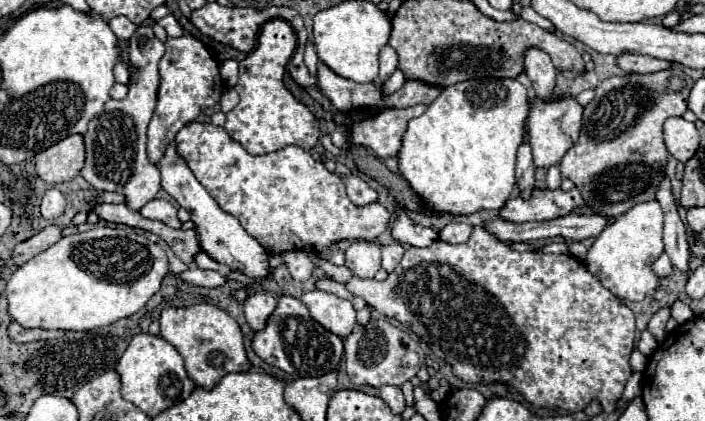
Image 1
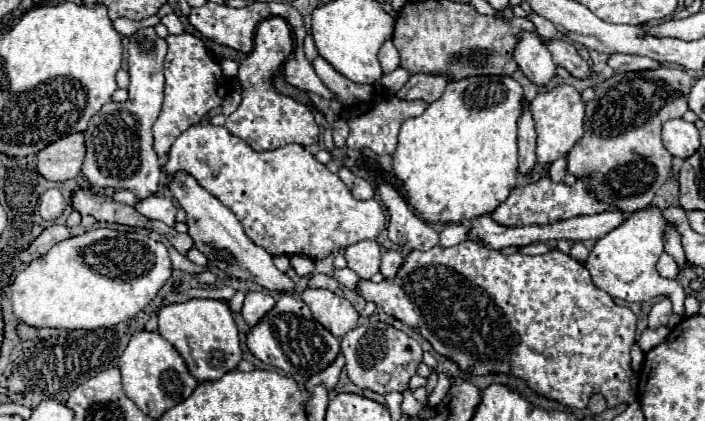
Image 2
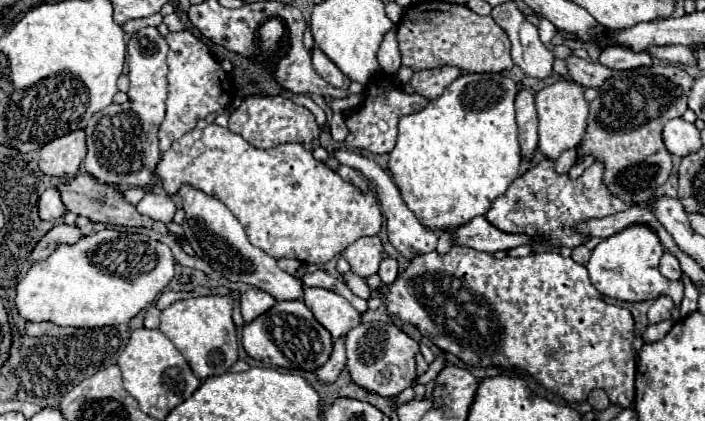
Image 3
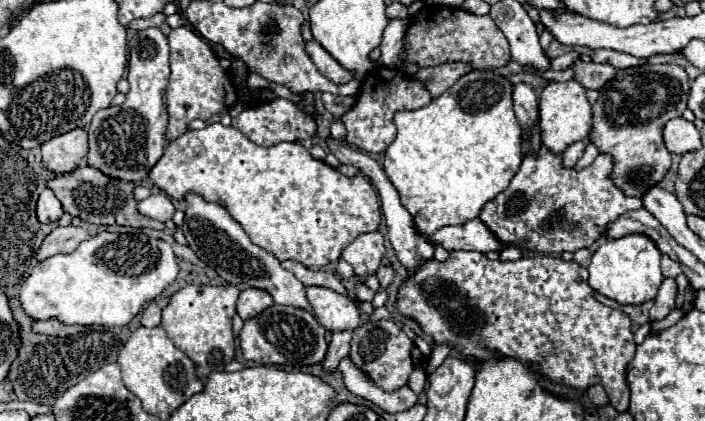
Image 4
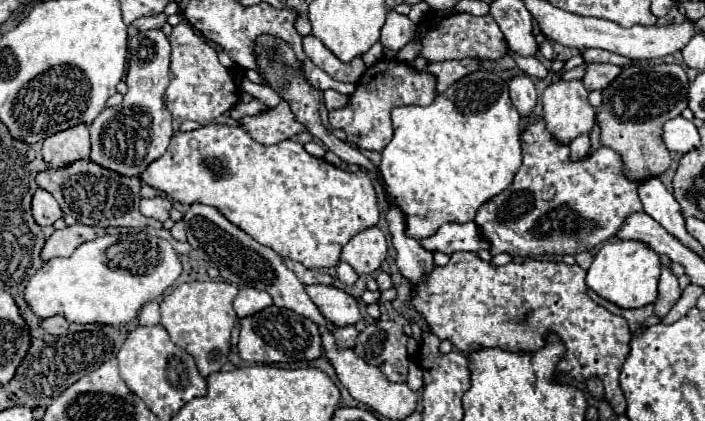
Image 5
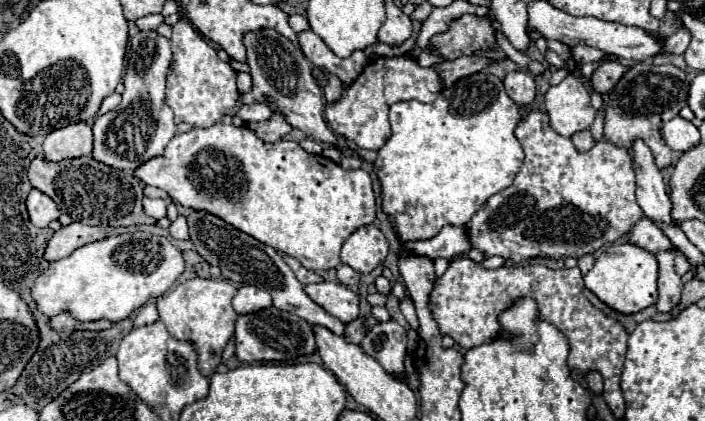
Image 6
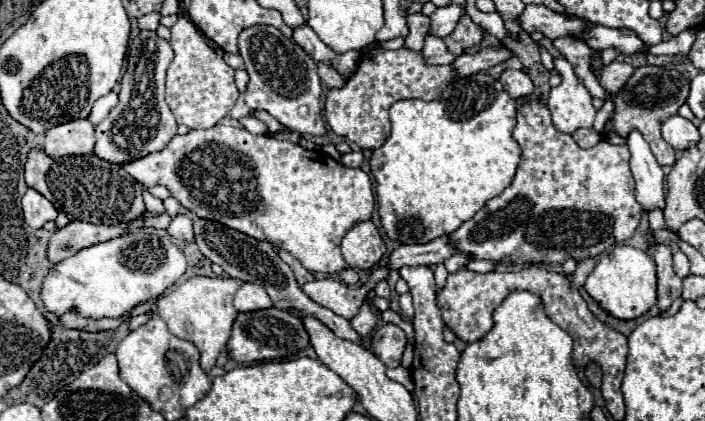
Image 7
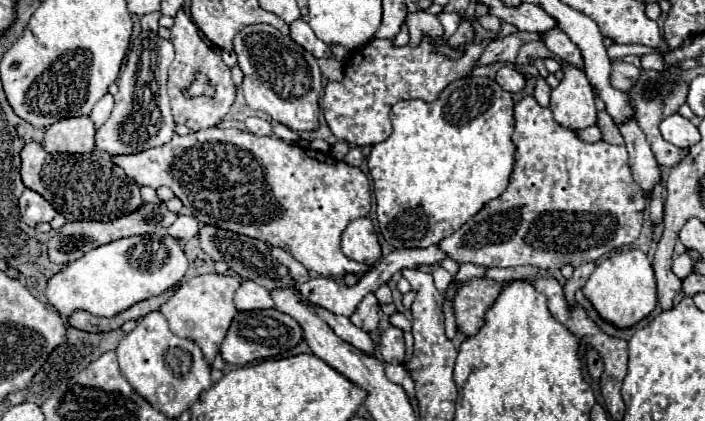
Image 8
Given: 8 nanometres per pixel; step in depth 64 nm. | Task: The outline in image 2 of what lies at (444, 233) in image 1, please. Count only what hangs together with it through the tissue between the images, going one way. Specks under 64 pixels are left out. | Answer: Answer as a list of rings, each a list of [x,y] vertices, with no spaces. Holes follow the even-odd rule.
[[[448,224],[440,232],[440,246],[444,246],[444,248],[456,246],[456,244],[468,240],[468,232],[470,232],[470,226],[466,226],[466,224]]]

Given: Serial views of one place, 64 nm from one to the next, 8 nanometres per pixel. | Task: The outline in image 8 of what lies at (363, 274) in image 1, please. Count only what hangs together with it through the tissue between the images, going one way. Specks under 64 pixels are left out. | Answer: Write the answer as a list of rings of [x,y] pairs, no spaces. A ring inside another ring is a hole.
[[[358,218],[348,224],[342,234],[342,252],[354,262],[374,266],[380,256],[380,242],[370,218]]]

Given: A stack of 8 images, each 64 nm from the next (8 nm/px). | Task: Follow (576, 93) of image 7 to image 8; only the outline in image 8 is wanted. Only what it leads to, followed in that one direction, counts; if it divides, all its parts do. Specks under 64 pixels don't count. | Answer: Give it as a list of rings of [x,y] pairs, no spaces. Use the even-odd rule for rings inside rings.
[[[562,64],[562,72],[564,78],[550,96],[550,110],[554,120],[568,130],[580,130],[596,124],[598,116],[588,78],[582,70],[568,64]]]

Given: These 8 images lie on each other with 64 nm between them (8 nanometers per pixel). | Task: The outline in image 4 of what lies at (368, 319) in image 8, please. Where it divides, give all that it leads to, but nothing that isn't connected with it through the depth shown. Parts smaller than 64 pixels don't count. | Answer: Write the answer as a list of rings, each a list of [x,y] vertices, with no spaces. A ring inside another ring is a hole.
[[[350,330],[332,334],[328,356],[324,360],[324,370],[326,372],[336,372],[340,360],[344,360],[348,356],[348,352],[350,352],[350,338],[352,338],[352,332]]]

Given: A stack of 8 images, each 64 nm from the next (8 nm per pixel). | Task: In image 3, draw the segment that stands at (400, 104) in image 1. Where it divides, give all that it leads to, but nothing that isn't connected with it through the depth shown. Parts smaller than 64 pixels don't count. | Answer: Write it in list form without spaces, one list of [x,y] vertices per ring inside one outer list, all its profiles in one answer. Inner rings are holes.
[[[442,66],[432,70],[420,70],[414,72],[410,82],[404,86],[404,92],[416,92],[428,100],[436,100],[448,84],[452,84],[460,76],[458,68]]]

